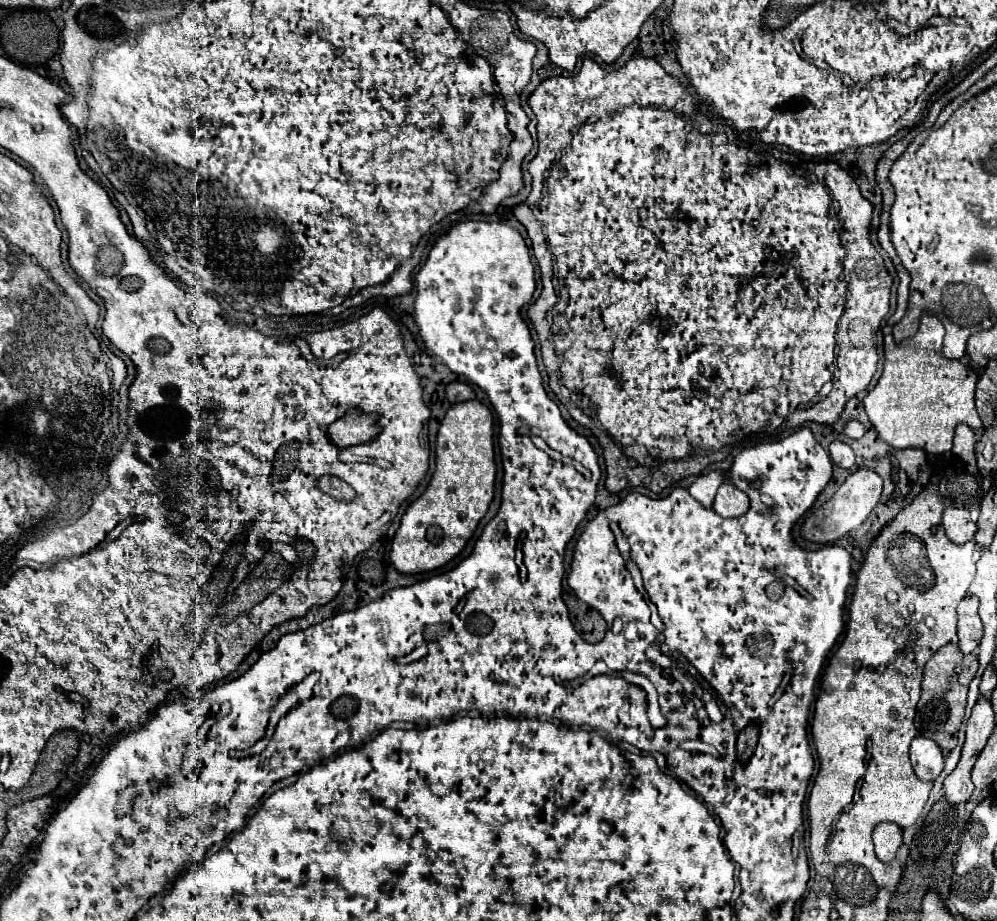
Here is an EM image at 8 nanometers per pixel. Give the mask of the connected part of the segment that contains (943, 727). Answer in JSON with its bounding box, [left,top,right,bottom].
[915,642,979,752]

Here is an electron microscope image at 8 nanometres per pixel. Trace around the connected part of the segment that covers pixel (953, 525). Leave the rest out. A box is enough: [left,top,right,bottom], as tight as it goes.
[943,506,977,544]

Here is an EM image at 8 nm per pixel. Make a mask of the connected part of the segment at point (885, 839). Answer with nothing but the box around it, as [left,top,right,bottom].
[873,822,903,862]

